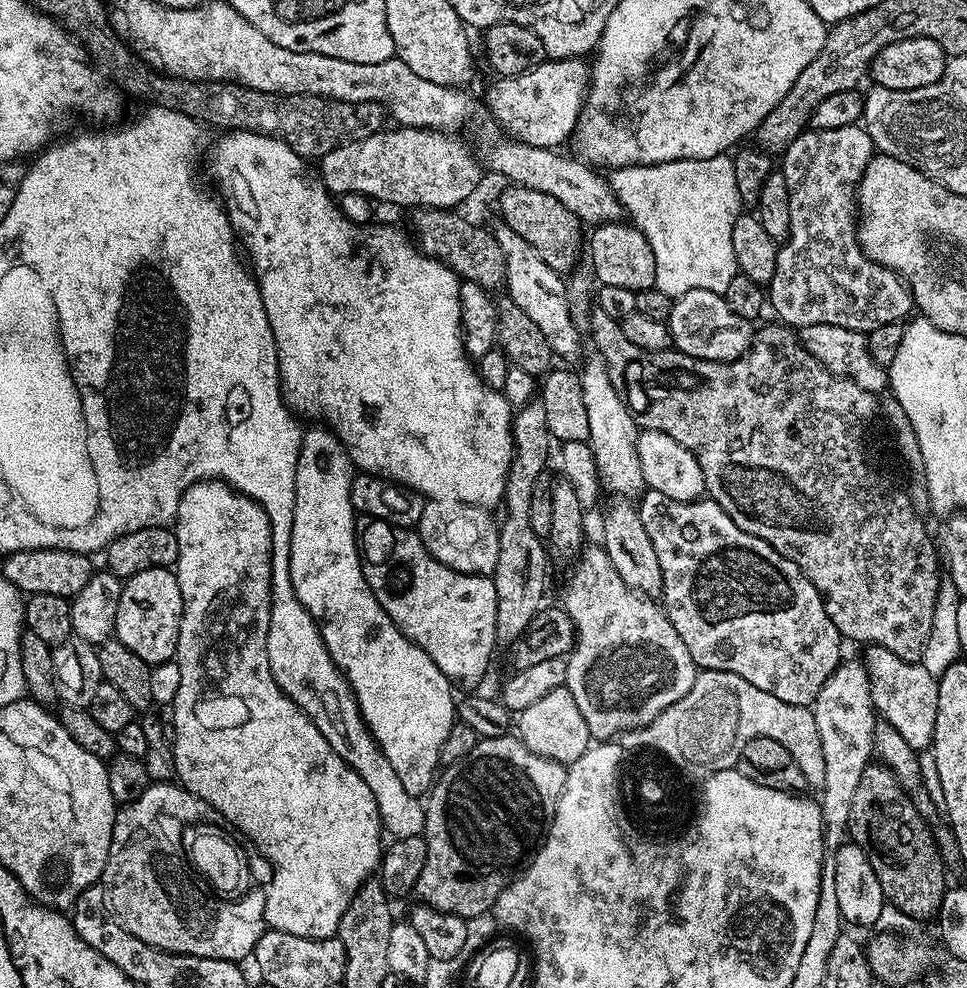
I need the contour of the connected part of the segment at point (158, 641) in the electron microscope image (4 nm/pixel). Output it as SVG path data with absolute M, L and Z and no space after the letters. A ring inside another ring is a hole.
M166 568L142 570L142 574L134 574L123 581L118 602L115 639L121 640L149 666L165 664L167 660L175 657L183 613L184 603L175 571Z

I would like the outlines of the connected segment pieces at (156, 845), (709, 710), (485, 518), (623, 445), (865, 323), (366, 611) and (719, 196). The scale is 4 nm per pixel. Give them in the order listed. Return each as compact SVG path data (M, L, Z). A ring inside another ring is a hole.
M149 783L142 798L123 805L117 811L108 861L102 877L104 889L108 892L108 900L112 904L112 911L116 919L123 924L124 929L134 934L134 938L155 948L161 948L164 952L176 952L179 956L244 962L247 956L249 959L255 953L256 944L266 930L264 923L265 893L263 891L255 892L255 890L245 892L238 905L238 910L232 910L226 914L218 912L212 916L206 910L180 910L180 898L170 898L170 864L166 856L185 856L182 834L186 826L193 822L212 826L217 823L218 817L214 806L210 806L179 783L171 783Z
M709 668L697 671L694 686L682 699L667 708L661 716L652 719L647 728L638 728L628 732L628 749L640 750L648 740L652 740L649 749L660 751L669 761L686 759L696 764L717 764L722 768L735 768L732 752L736 752L736 740L744 740L744 736L751 738L774 738L790 752L790 758L798 764L798 770L806 778L809 786L823 785L826 778L826 758L822 750L822 738L816 725L816 714L811 707L802 704L782 702L782 698L774 698L774 694L766 694L766 690L758 690L758 686L750 686L746 678L738 678L738 674L730 674L722 670Z
M428 500L418 531L429 556L467 576L491 576L498 562L500 529L488 510L479 504L463 504L457 500Z
M593 358L579 373L583 397L586 398L586 410L590 418L590 434L587 443L594 454L596 475L602 478L605 489L608 488L616 496L625 496L625 501L632 502L643 497L646 491L642 462L639 461L636 438L638 425L628 407L624 405L624 397L610 382L610 374L603 360Z
M851 124L841 128L805 130L783 153L782 171L790 194L790 234L777 251L774 278L767 287L766 296L771 311L773 308L781 316L779 319L793 329L829 324L867 334L878 326L903 321L903 316L913 311L912 293L904 281L890 269L875 264L864 255L854 233L853 217L852 220L848 217L848 192L844 189L844 183L852 175L857 175L856 159L860 156L860 147L868 143L865 129Z
M316 428L313 432L303 433L300 441L288 572L292 576L296 597L312 616L337 671L347 680L368 731L386 754L390 766L394 766L394 774L402 778L402 786L406 786L412 796L420 798L434 783L440 764L440 751L457 719L457 701L452 700L454 684L446 674L442 674L442 670L438 670L438 666L434 666L426 650L400 633L386 610L382 610L378 598L374 598L364 577L364 569L360 567L358 524L356 528L358 516L352 511L350 502L354 465L348 451L340 445L339 437L331 431L323 431Z
M721 154L705 160L671 160L665 164L631 164L628 168L617 168L611 173L610 183L617 197L619 197L623 209L632 214L631 221L635 227L644 233L644 237L650 242L654 250L654 262L656 263L655 288L662 290L662 294L673 298L686 295L690 290L710 290L723 294L726 286L730 286L730 278L738 275L736 259L734 258L734 224L742 215L742 205L738 194L738 178L734 178L733 157Z

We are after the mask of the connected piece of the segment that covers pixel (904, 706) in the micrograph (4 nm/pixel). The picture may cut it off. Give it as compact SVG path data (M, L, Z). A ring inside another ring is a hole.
M882 647L875 649L872 661L867 661L868 681L872 686L872 703L875 711L910 746L917 750L929 747L934 734L934 722L938 718L938 680L924 668L923 663L903 660L890 650Z

